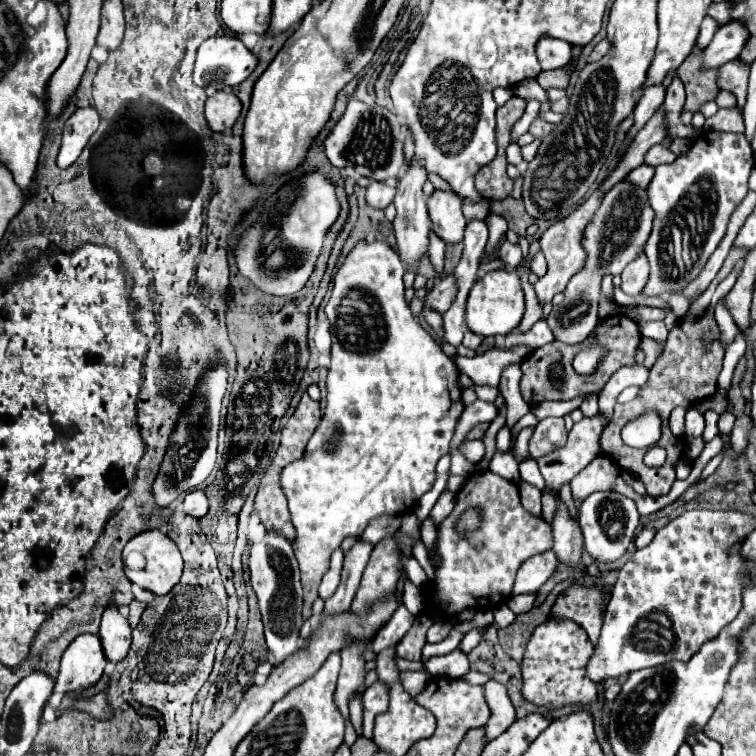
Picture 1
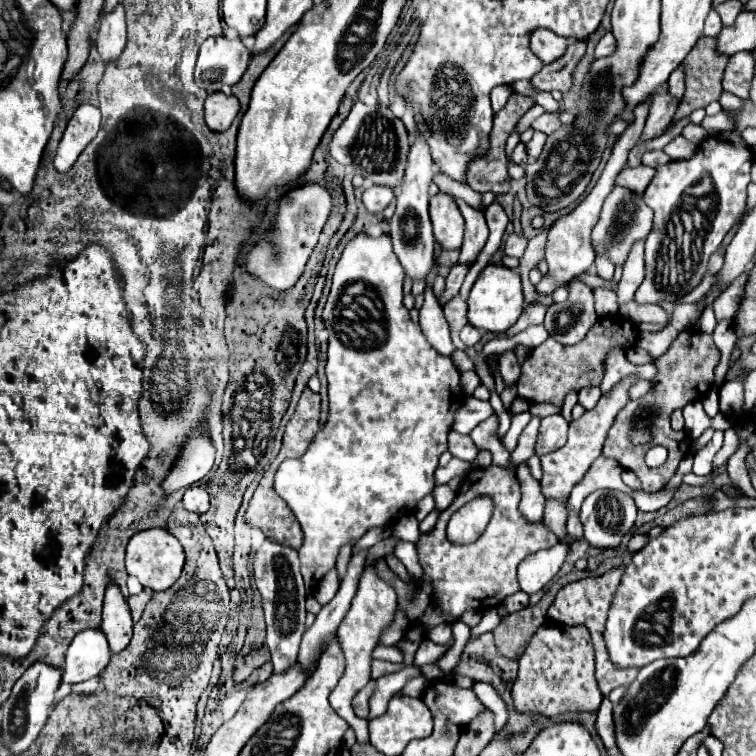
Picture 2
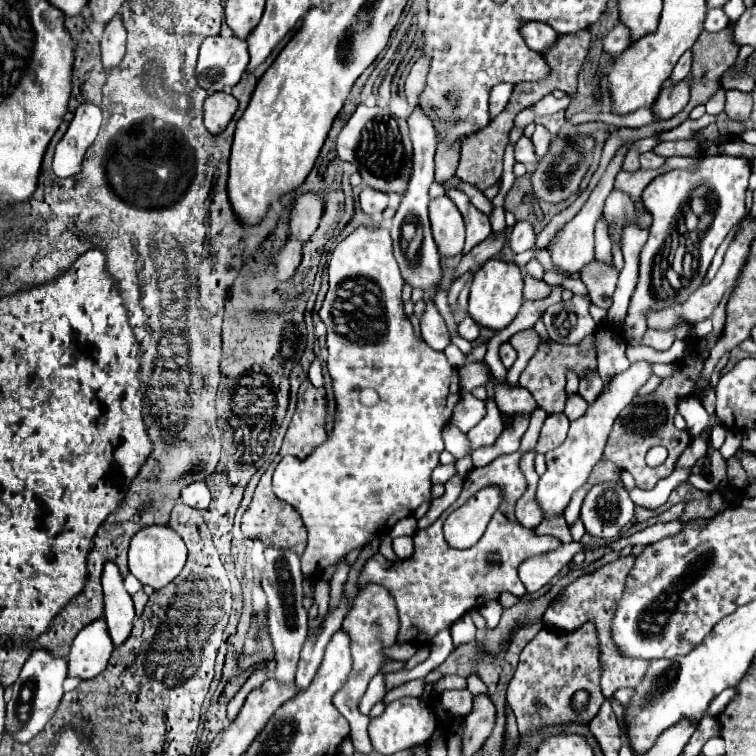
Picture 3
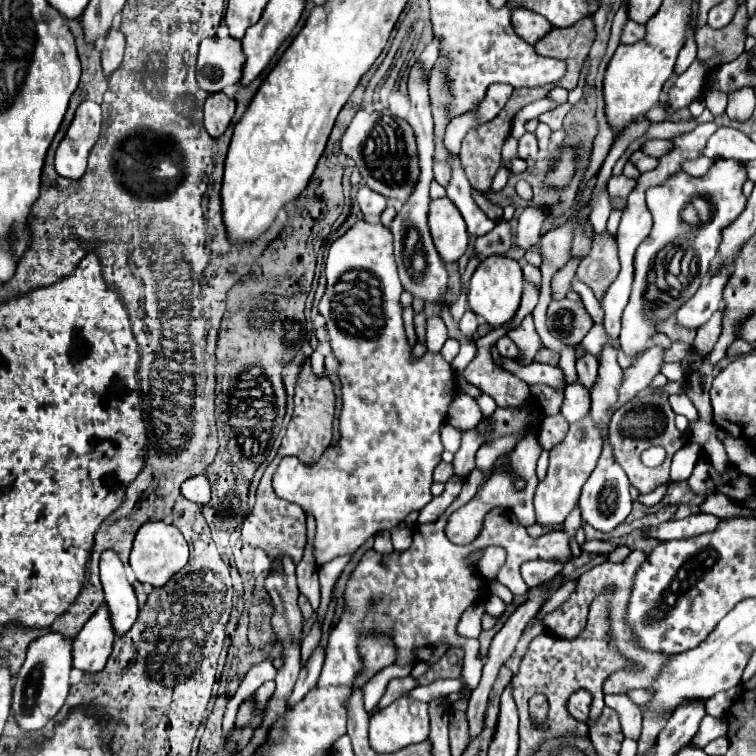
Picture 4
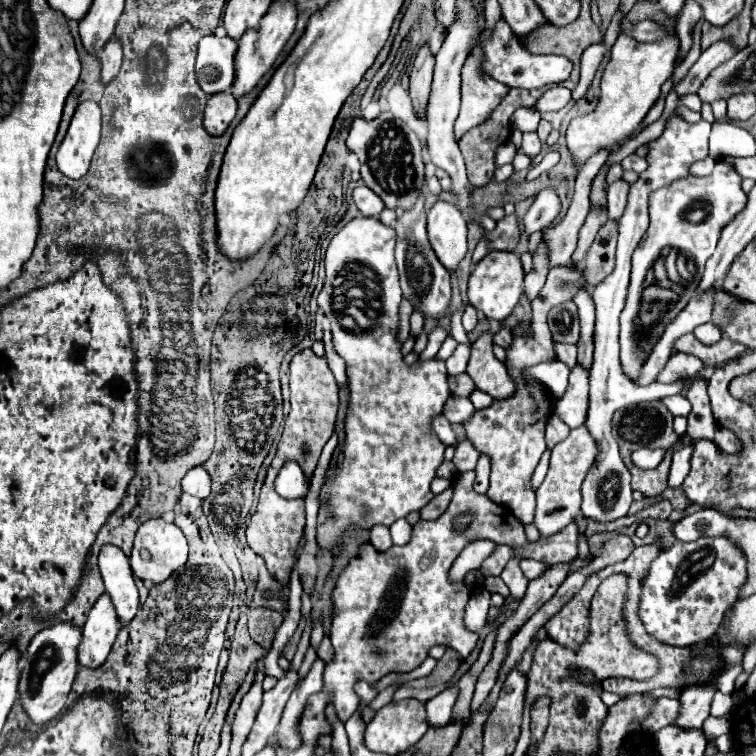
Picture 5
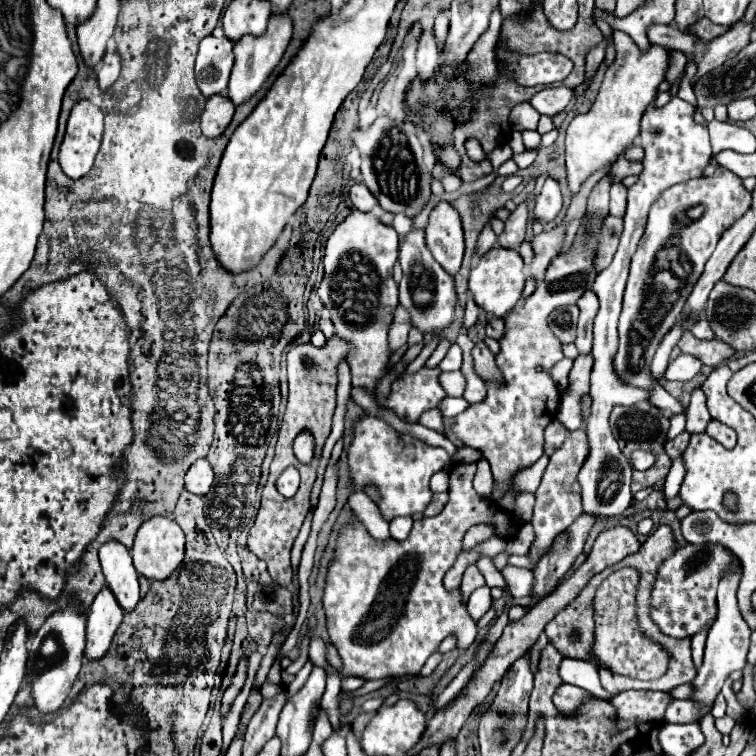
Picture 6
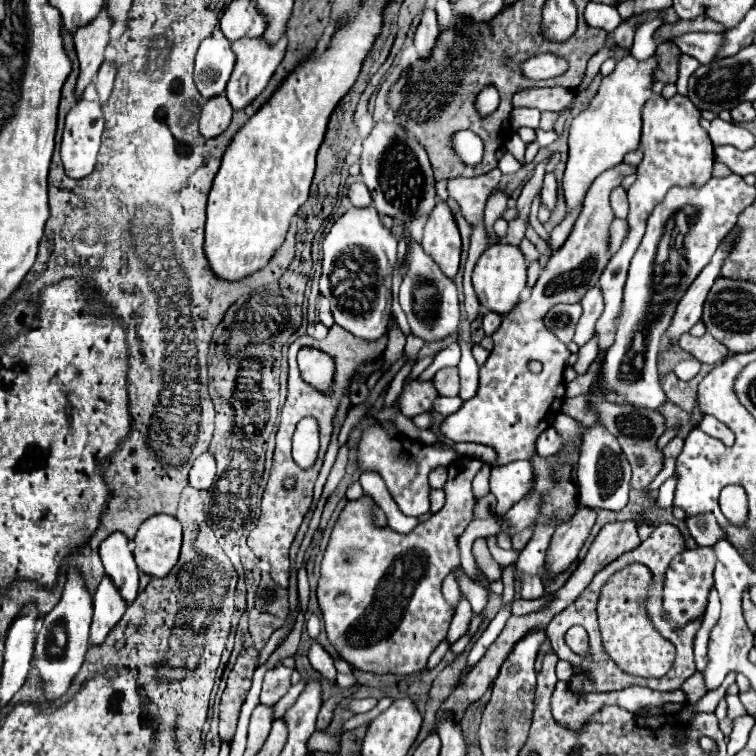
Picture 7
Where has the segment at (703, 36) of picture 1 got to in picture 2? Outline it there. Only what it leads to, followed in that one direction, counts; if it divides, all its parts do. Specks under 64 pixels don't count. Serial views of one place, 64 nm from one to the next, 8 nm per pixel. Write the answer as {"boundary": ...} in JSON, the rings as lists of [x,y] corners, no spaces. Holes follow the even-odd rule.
{"boundary":[[[712,10],[706,18],[706,24],[704,24],[704,36],[716,36],[718,32],[722,30],[722,22],[720,22],[720,16]]]}

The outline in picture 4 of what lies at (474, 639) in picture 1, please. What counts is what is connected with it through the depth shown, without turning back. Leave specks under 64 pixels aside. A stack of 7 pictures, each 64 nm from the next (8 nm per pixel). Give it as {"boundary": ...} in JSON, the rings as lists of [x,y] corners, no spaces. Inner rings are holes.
{"boundary":[[[488,596],[488,600],[484,602],[484,610],[486,610],[486,614],[498,618],[506,610],[506,604],[498,596]]]}

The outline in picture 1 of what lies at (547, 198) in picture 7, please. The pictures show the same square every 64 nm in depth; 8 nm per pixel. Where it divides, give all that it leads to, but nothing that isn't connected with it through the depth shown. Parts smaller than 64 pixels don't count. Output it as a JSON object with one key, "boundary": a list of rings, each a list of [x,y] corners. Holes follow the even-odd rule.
{"boundary":[[[504,240],[498,248],[498,258],[506,264],[506,268],[516,268],[522,260],[522,252],[518,244],[510,244],[508,240]]]}

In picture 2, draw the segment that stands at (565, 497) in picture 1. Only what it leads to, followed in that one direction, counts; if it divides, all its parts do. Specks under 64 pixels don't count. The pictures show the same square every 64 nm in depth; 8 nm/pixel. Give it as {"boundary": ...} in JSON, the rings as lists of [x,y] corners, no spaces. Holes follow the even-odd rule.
{"boundary":[[[568,514],[567,531],[571,536],[574,536],[578,539],[581,539],[583,537],[583,526],[580,522],[578,514]]]}

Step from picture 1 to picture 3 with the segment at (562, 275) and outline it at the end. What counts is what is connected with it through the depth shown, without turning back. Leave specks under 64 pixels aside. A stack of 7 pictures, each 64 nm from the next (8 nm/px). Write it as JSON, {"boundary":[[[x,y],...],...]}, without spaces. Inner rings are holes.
{"boundary":[[[624,144],[624,146],[620,146],[620,148],[616,150],[616,154],[614,154],[614,158],[610,160],[606,172],[602,174],[600,182],[598,182],[598,184],[594,186],[594,190],[590,192],[588,202],[586,202],[586,204],[582,206],[582,210],[580,210],[570,222],[566,222],[566,224],[558,230],[558,234],[554,236],[554,242],[552,242],[552,246],[548,248],[548,252],[550,252],[552,264],[554,264],[562,274],[570,274],[570,276],[572,276],[572,274],[578,274],[586,264],[590,264],[590,262],[594,260],[594,226],[596,226],[598,218],[602,216],[604,200],[606,200],[608,194],[614,190],[614,178],[616,178],[616,174],[622,170],[622,162],[624,162],[624,156],[626,156],[628,150],[630,150],[630,144]]]}

